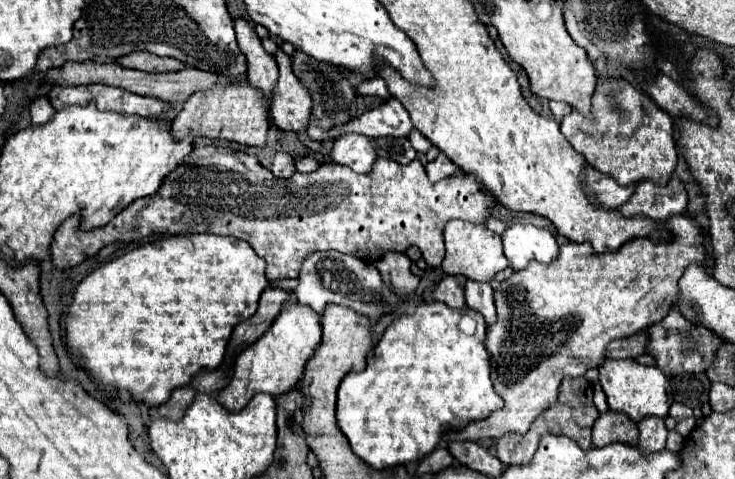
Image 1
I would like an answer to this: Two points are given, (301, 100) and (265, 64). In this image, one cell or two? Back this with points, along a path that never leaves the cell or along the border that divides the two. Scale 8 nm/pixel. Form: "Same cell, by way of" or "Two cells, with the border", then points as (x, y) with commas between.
Two cells, with the border (268, 106), (270, 106), (270, 96), (272, 90), (276, 87), (276, 82), (279, 78), (278, 65), (274, 56)

